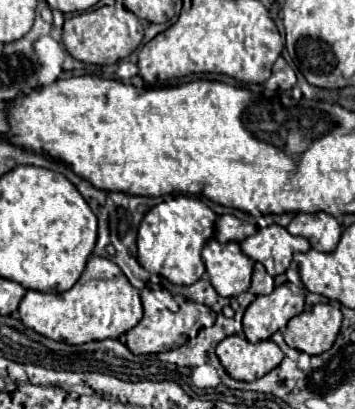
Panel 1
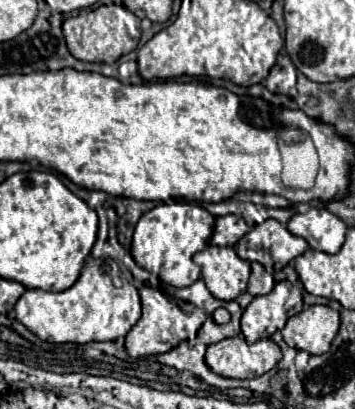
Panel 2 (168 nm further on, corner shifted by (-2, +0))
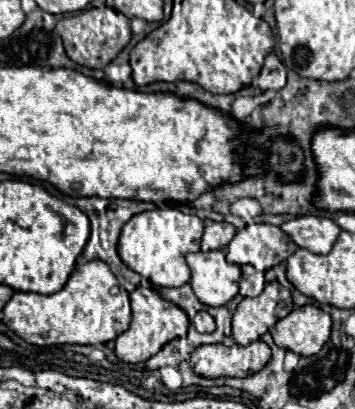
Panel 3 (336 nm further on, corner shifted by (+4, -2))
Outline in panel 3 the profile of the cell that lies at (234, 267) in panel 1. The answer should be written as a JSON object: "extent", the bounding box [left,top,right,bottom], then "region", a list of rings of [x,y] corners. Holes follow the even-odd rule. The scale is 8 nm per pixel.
{"extent":[186,251,240,307],"region":[[[222,251],[188,253],[186,261],[192,269],[190,285],[200,303],[222,307],[238,293],[240,267],[228,263]]]}

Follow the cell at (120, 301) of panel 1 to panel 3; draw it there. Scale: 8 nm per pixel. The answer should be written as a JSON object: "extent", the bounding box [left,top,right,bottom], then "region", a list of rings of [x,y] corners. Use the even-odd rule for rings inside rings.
{"extent":[4,261,130,345],"region":[[[86,261],[76,263],[66,285],[52,295],[38,295],[38,293],[14,293],[12,299],[4,307],[4,323],[12,329],[18,337],[32,345],[100,345],[116,339],[124,333],[130,325],[130,299],[128,291],[118,287],[118,279],[110,271],[104,261]]]}

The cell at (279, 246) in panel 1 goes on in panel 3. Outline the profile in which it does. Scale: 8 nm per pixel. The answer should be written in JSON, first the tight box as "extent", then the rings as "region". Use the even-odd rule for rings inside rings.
{"extent":[226,223,296,271],"region":[[[250,223],[228,243],[226,259],[228,263],[248,263],[258,271],[268,271],[270,267],[286,261],[296,249],[296,243],[280,227],[268,223]]]}

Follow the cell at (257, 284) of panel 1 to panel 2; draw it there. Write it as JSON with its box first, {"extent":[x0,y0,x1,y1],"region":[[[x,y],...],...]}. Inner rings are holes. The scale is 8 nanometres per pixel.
{"extent":[248,263,274,295],"region":[[[252,263],[252,275],[248,281],[248,293],[250,295],[268,295],[274,287],[274,277],[260,265],[260,263]]]}

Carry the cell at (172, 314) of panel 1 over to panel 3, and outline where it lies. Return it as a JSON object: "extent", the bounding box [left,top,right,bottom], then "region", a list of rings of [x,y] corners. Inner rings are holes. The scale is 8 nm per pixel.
{"extent":[114,287,190,363],"region":[[[136,287],[130,293],[130,307],[132,307],[132,323],[130,323],[128,331],[124,331],[116,337],[114,353],[120,361],[142,363],[142,361],[150,359],[152,355],[156,355],[172,339],[186,337],[186,329],[190,325],[188,315],[180,307],[176,307],[174,303],[162,299],[154,289]]]}

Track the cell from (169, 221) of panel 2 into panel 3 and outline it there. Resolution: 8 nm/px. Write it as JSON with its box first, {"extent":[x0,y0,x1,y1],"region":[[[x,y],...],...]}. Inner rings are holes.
{"extent":[118,207,204,287],"region":[[[166,207],[134,215],[124,227],[118,241],[120,259],[138,275],[158,287],[182,287],[190,281],[190,267],[184,259],[188,251],[200,251],[204,223],[196,215],[186,215],[180,209]]]}

